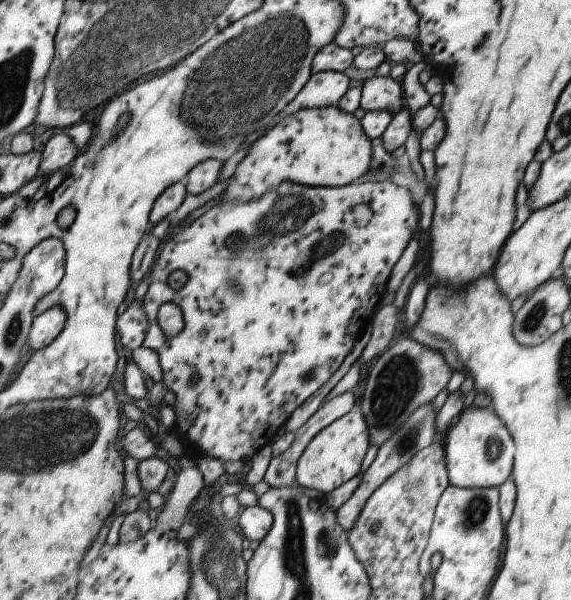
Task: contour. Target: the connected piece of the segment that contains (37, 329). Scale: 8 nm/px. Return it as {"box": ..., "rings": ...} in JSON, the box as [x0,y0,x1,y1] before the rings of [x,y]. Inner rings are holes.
{"box":[32,305,67,351],"rings":[[[62,305],[49,308],[46,312],[37,316],[32,327],[32,348],[39,351],[54,342],[64,330],[67,318],[66,309]]]}

